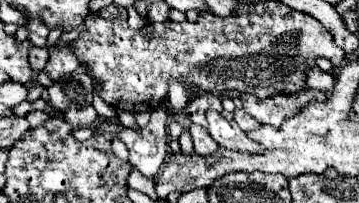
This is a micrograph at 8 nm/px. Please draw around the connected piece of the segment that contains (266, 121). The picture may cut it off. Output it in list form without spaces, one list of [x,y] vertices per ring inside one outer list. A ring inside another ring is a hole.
[[[316,89],[296,93],[296,97],[270,97],[270,101],[258,101],[256,97],[240,97],[244,111],[250,113],[262,125],[282,125],[286,119],[298,115],[312,101],[324,101],[326,95]]]

